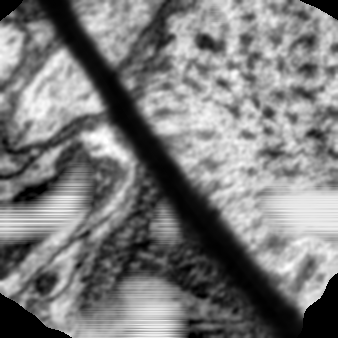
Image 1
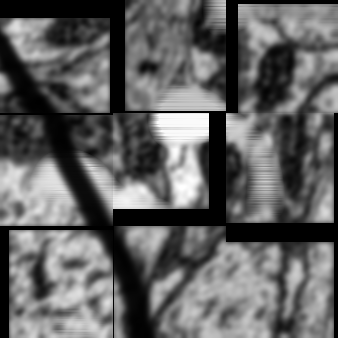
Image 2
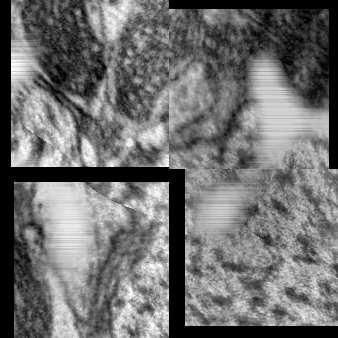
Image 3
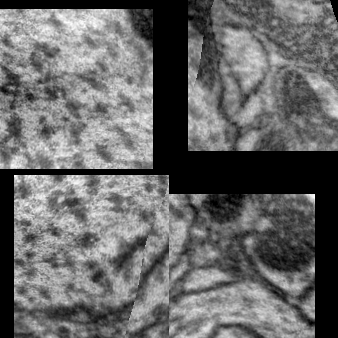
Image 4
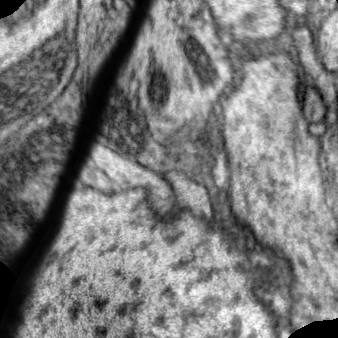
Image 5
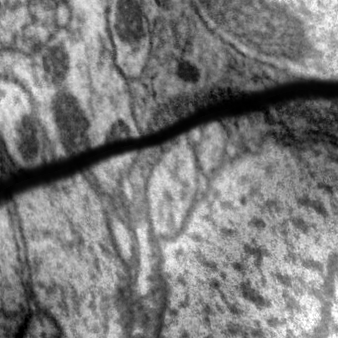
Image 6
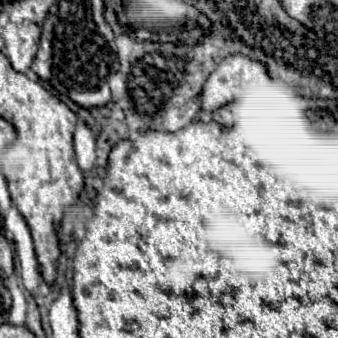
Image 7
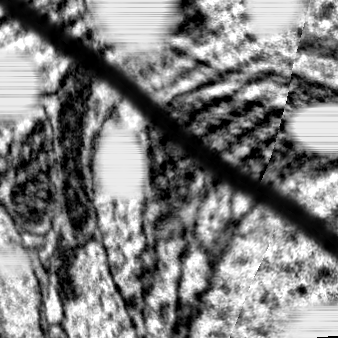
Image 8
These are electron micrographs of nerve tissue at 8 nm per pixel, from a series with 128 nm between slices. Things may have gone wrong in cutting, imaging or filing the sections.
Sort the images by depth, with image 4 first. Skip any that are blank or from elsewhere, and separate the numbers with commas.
4, 7, 3, 1, 5, 6, 2, 8

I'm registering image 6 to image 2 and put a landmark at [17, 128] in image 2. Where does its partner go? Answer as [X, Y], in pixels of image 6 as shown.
[330, 126]

